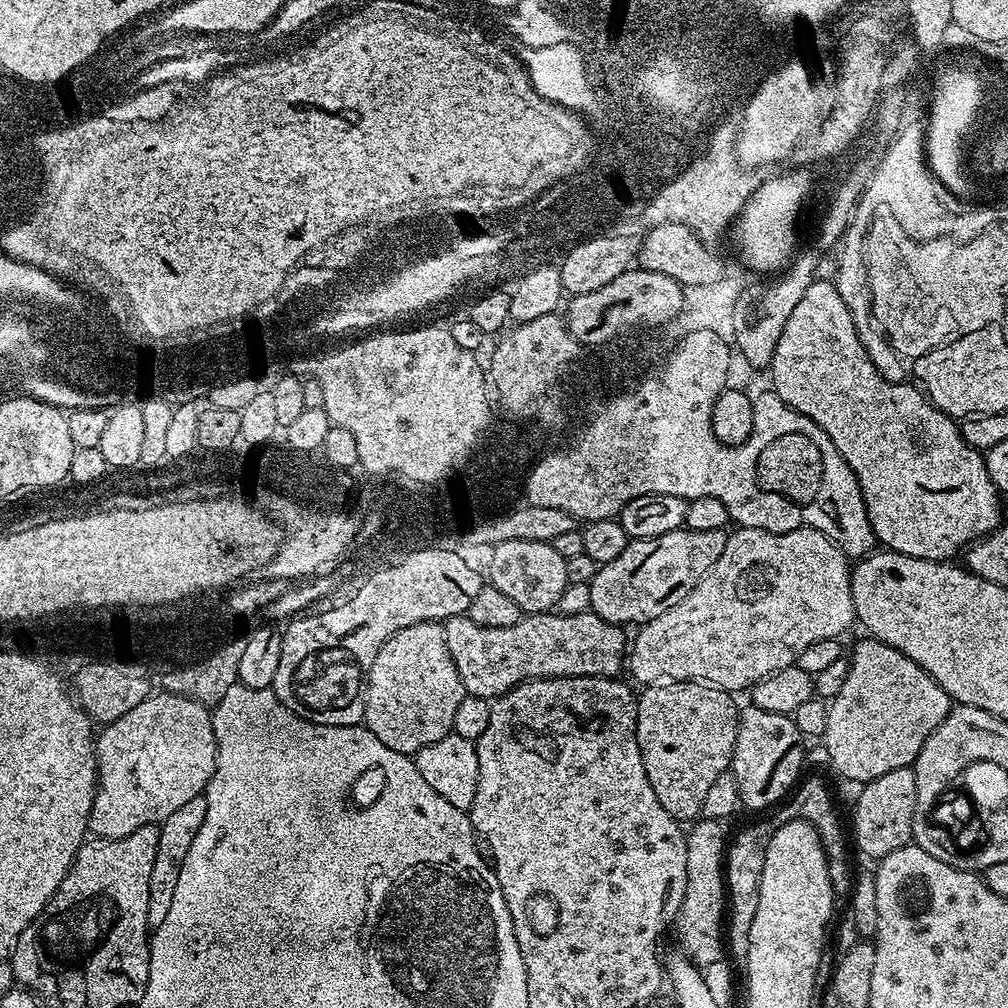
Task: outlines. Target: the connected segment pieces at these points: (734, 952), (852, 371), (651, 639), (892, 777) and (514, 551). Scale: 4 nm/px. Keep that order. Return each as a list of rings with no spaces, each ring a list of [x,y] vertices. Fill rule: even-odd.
[[[805,779],[791,793],[787,802],[781,803],[771,813],[772,820],[760,820],[756,825],[748,824],[736,837],[731,837],[726,848],[726,859],[724,862],[724,887],[726,889],[726,948],[730,953],[733,965],[744,966],[748,963],[748,939],[750,938],[750,922],[754,918],[756,899],[760,889],[760,875],[766,858],[766,850],[770,838],[776,833],[779,825],[791,820],[807,820],[808,823],[820,833],[822,850],[826,854],[828,873],[832,883],[833,893],[847,893],[853,887],[853,873],[848,873],[848,844],[844,841],[846,828],[840,825],[840,816],[836,813],[837,801],[834,799],[830,788],[820,780]]]
[[[817,278],[813,280],[811,286],[806,290],[806,294],[802,294],[798,306],[794,306],[794,312],[790,314],[790,318],[786,318],[786,324],[778,338],[778,346],[772,355],[771,372],[771,390],[780,396],[786,406],[801,412],[806,418],[812,419],[814,423],[820,426],[829,435],[830,442],[834,442],[838,454],[842,454],[842,458],[848,464],[848,469],[854,473],[857,482],[860,484],[870,526],[874,530],[877,541],[887,551],[906,554],[923,560],[948,562],[956,558],[952,556],[958,555],[959,552],[961,555],[962,550],[967,549],[969,544],[976,543],[977,540],[996,529],[1002,515],[1002,509],[1000,509],[1001,497],[998,495],[996,487],[992,485],[988,467],[984,464],[984,456],[964,441],[963,436],[960,435],[959,423],[942,410],[935,408],[915,383],[895,384],[892,380],[883,380],[876,373],[876,368],[872,365],[871,358],[864,353],[864,348],[860,345],[859,338],[856,337],[856,324],[852,321],[852,312],[848,309],[847,302],[840,297],[839,290],[832,285],[832,282],[827,279]]]
[[[737,527],[735,531],[729,535],[718,562],[706,570],[698,586],[678,606],[670,606],[666,614],[658,614],[658,618],[635,629],[636,637],[631,637],[626,652],[626,672],[640,686],[694,682],[739,694],[762,678],[793,667],[806,646],[822,642],[822,638],[843,637],[843,632],[854,624],[850,560],[829,536],[813,528],[767,532]]]
[[[898,766],[894,770],[890,770],[889,772],[882,772],[878,778],[874,778],[873,780],[867,781],[865,783],[864,789],[862,790],[862,796],[858,798],[856,804],[851,809],[852,812],[852,828],[850,824],[850,832],[856,835],[856,844],[861,848],[862,851],[865,852],[868,856],[873,856],[873,858],[879,858],[881,856],[885,856],[886,854],[890,854],[894,850],[898,850],[902,846],[906,846],[912,840],[912,823],[914,822],[914,806],[916,805],[916,773],[913,771],[911,767],[908,766]]]
[[[502,542],[491,549],[492,557],[488,560],[486,568],[487,583],[492,584],[502,594],[514,598],[518,602],[521,613],[535,614],[538,612],[551,612],[560,603],[561,596],[568,588],[568,575],[566,574],[566,560],[550,542]]]

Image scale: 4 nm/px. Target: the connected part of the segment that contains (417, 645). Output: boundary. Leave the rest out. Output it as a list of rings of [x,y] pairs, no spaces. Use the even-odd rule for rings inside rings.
[[[435,620],[418,622],[414,626],[406,626],[406,630],[393,632],[382,650],[378,650],[378,658],[374,658],[374,666],[370,666],[366,687],[362,692],[363,723],[374,734],[374,738],[382,742],[382,746],[390,746],[390,750],[405,754],[414,754],[422,750],[422,746],[438,742],[438,738],[453,735],[454,713],[465,694],[462,678],[458,678],[458,670],[454,666],[454,658],[450,658],[450,650],[446,650],[443,623]]]

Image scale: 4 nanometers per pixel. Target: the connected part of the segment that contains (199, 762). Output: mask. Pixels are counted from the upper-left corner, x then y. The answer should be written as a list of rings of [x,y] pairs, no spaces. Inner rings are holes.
[[[163,690],[138,702],[114,723],[103,725],[94,747],[96,797],[88,831],[101,840],[126,838],[147,824],[163,824],[174,810],[207,789],[216,769],[211,711],[190,698]]]

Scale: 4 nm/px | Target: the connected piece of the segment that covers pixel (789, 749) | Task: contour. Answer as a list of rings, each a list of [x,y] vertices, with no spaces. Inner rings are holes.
[[[751,706],[745,708],[740,712],[730,771],[738,782],[740,803],[745,809],[748,807],[752,812],[760,812],[763,808],[772,810],[797,787],[801,779],[800,767],[806,764],[806,748],[800,745],[802,737],[791,716],[770,714],[770,710]]]

